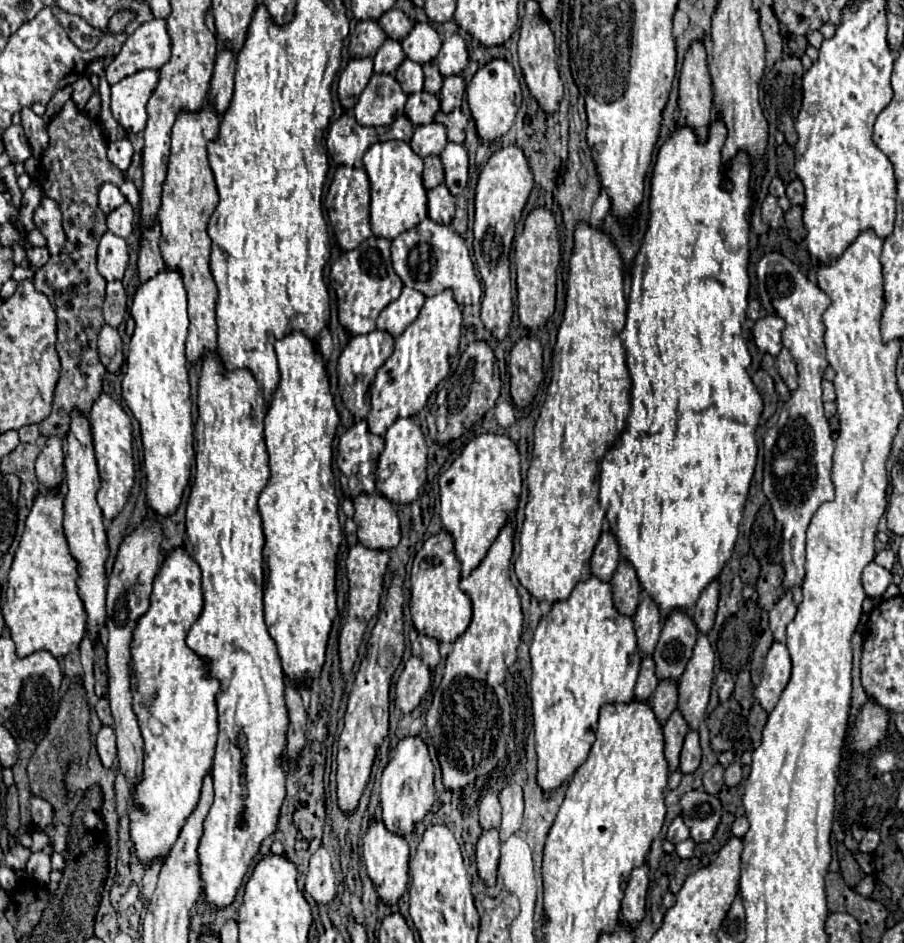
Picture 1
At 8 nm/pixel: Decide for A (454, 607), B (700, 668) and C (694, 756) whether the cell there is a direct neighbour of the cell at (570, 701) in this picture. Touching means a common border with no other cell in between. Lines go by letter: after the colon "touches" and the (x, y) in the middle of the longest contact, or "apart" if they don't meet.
A: apart
B: apart
C: apart

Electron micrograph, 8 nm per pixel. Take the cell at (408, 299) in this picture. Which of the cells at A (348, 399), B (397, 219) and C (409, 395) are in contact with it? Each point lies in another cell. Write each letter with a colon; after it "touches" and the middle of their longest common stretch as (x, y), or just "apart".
A: touches (385, 331)
B: apart
C: touches (413, 321)

